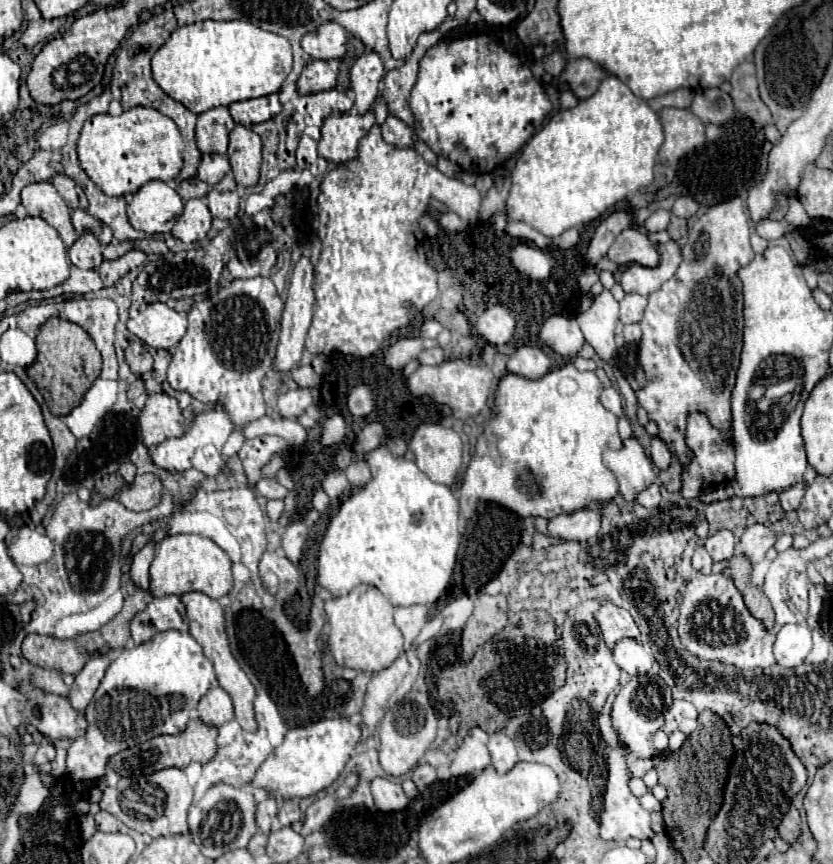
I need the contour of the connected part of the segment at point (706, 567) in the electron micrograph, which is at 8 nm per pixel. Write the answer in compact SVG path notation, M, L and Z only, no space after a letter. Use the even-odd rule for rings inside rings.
M699 546L693 554L693 568L703 572L703 574L711 574L711 566L713 566L713 560L711 556L707 554L707 550L703 546Z

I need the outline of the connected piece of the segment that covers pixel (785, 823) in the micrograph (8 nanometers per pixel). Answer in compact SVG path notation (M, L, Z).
M789 806L787 814L779 822L777 830L779 830L779 836L785 838L789 844L793 844L797 840L797 836L799 836L801 830L799 830L799 812L795 810L795 806Z

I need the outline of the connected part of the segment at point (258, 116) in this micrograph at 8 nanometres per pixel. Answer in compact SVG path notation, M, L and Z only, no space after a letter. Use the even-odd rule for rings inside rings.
M269 94L269 96L261 96L261 98L253 98L253 100L235 102L229 106L229 110L237 124L243 124L249 128L249 126L255 126L255 124L265 122L265 120L273 118L275 114L279 114L281 102L279 102L277 94Z

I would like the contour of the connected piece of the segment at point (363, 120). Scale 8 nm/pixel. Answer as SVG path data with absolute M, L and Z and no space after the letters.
M355 107L348 114L331 116L325 120L319 140L319 156L333 164L349 162L359 156L357 144L375 124L375 114L360 115Z

